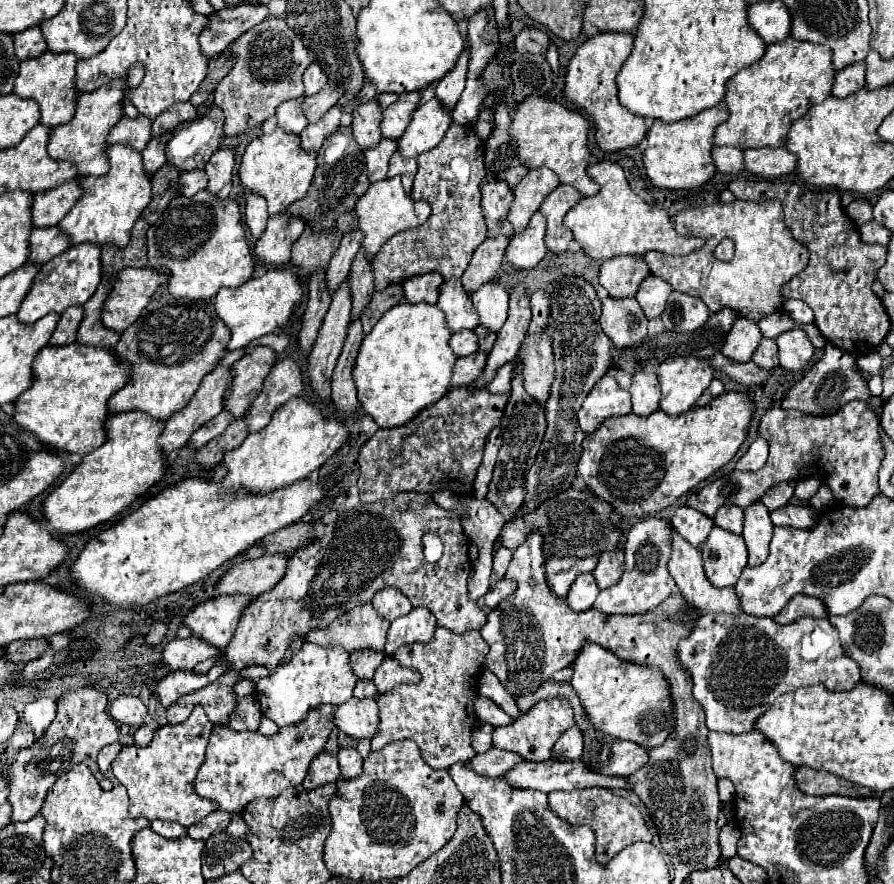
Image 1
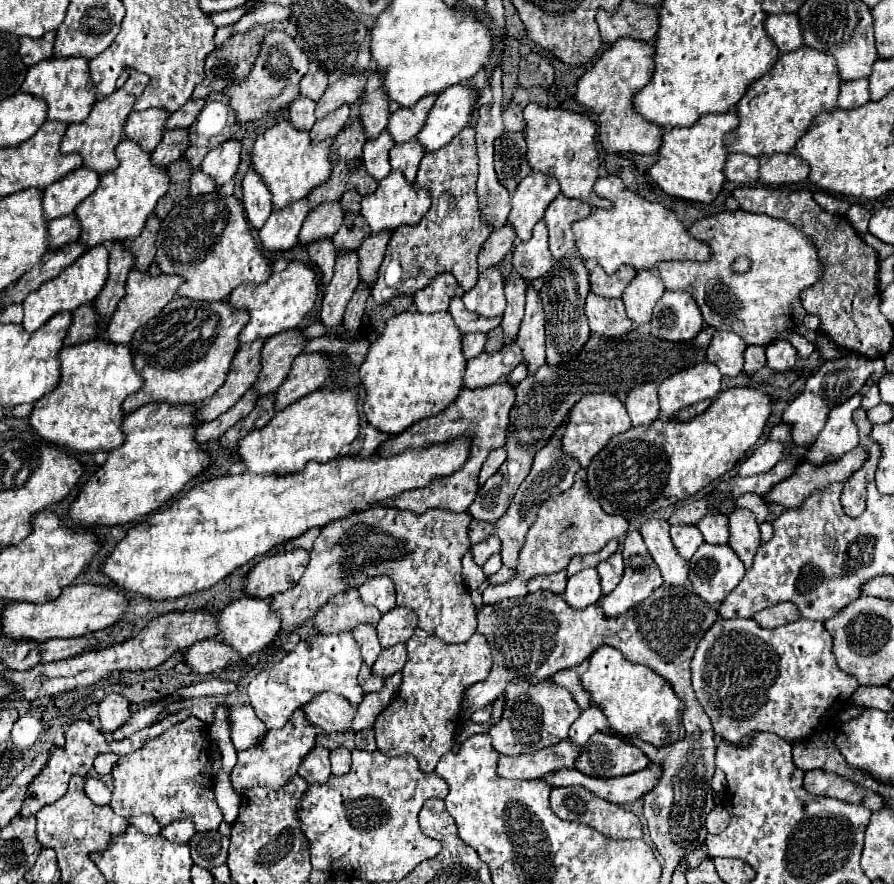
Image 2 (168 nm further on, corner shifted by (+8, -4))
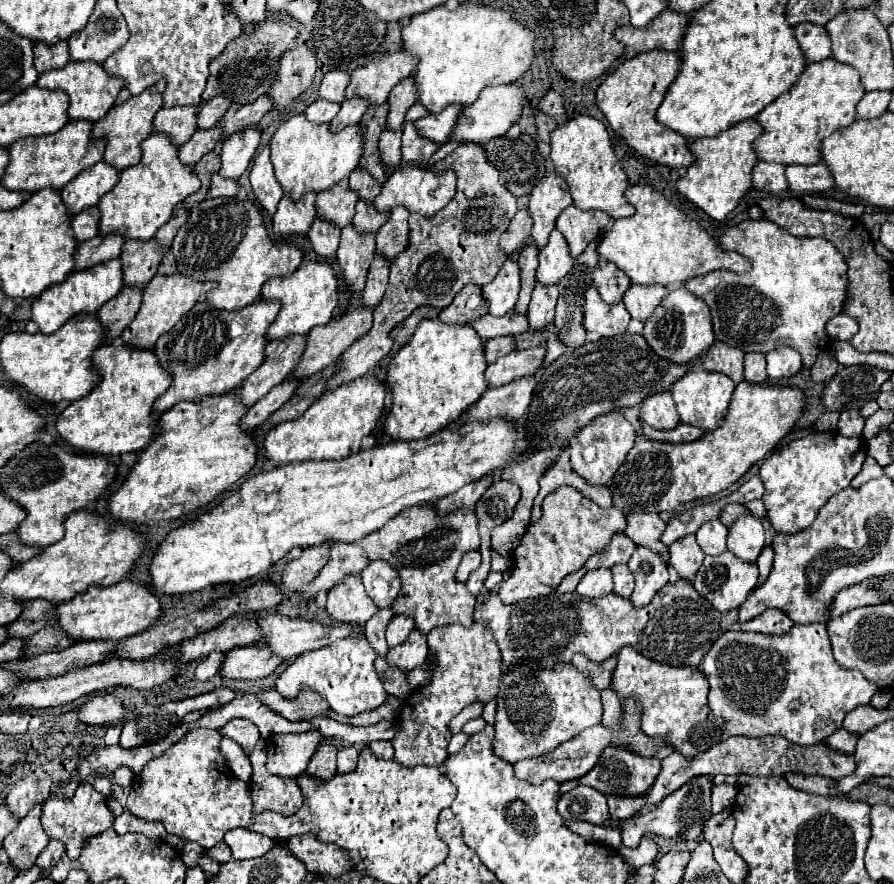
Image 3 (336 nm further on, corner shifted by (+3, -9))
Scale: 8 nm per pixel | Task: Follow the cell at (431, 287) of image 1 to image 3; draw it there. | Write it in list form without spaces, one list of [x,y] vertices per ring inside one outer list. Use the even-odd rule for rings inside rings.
[[[466,285],[454,299],[452,305],[442,309],[440,321],[448,325],[466,325],[472,323],[474,319],[480,319],[482,315],[488,313],[486,299],[482,297],[482,289],[478,285]]]

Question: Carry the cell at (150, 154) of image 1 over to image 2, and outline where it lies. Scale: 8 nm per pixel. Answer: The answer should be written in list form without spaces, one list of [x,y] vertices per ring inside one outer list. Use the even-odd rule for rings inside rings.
[[[183,128],[167,130],[163,134],[161,144],[151,152],[151,162],[159,168],[165,168],[165,166],[169,166],[171,162],[175,162],[183,156],[187,144],[189,144],[187,130],[183,130]]]

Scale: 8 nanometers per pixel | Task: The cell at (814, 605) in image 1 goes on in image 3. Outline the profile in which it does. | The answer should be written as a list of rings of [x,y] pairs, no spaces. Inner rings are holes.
[[[766,609],[764,613],[760,613],[758,617],[746,621],[746,623],[738,623],[736,629],[740,631],[754,631],[754,633],[766,633],[766,635],[780,635],[790,631],[794,623],[778,609]]]

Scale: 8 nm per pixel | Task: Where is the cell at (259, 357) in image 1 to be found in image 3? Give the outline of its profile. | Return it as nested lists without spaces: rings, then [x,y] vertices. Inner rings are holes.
[[[356,307],[354,311],[346,313],[344,317],[340,319],[334,319],[326,325],[320,325],[320,327],[314,327],[310,333],[308,333],[308,343],[306,343],[306,353],[300,357],[300,363],[298,363],[298,369],[292,373],[294,377],[310,377],[318,371],[322,371],[324,367],[332,365],[340,355],[342,351],[346,351],[352,343],[356,343],[362,335],[366,335],[372,327],[372,313],[374,309],[366,309],[366,307]]]

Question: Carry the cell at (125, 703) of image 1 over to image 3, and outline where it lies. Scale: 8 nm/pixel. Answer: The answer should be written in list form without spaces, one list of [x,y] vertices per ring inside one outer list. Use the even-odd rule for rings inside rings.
[[[114,695],[92,697],[80,709],[78,717],[86,725],[116,725],[122,723],[124,705]]]

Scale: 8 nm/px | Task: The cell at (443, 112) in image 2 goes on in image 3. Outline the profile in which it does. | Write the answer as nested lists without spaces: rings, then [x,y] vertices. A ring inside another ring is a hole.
[[[498,85],[498,87],[486,87],[478,101],[464,107],[462,117],[458,119],[458,125],[454,129],[454,133],[450,135],[450,139],[458,139],[458,141],[472,141],[472,143],[486,143],[494,137],[502,137],[522,115],[522,109],[526,107],[528,99],[526,93],[520,85]]]

